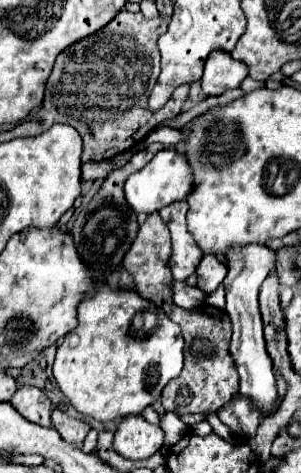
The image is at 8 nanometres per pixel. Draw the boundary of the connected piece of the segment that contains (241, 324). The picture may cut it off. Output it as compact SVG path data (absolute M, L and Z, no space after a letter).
M243 245L241 249L231 249L231 253L227 253L225 261L229 267L229 273L223 279L223 287L227 293L227 315L233 323L231 355L235 359L235 365L237 365L239 377L241 377L239 393L251 397L259 409L271 407L277 401L277 387L275 387L271 357L265 349L257 295L259 295L259 287L261 287L263 279L275 267L275 253L265 245Z

